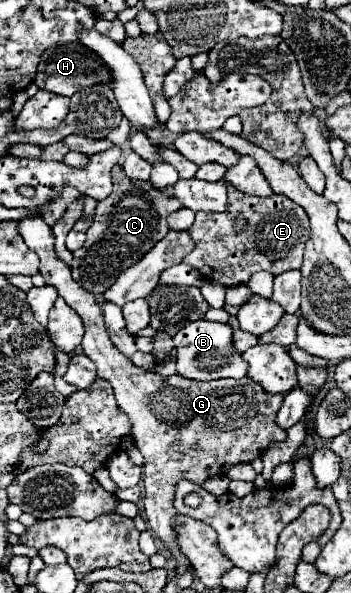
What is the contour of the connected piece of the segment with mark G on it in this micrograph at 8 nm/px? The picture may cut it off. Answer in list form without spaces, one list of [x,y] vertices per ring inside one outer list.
[[[26,216],[18,222],[18,234],[24,238],[26,246],[38,254],[40,258],[40,274],[44,276],[46,284],[54,286],[58,290],[58,294],[66,300],[66,304],[70,308],[74,308],[74,312],[82,318],[86,334],[82,340],[82,348],[84,354],[96,364],[98,368],[98,376],[108,380],[114,388],[118,406],[124,414],[130,416],[132,422],[132,438],[136,442],[136,446],[140,448],[142,456],[144,456],[144,488],[146,488],[146,496],[144,496],[144,510],[146,510],[146,518],[148,518],[148,526],[150,530],[170,548],[170,552],[174,554],[174,558],[180,562],[180,566],[176,568],[176,576],[182,576],[184,572],[188,572],[188,568],[184,566],[186,558],[182,558],[182,552],[178,550],[178,546],[174,546],[174,528],[170,526],[170,522],[174,520],[174,516],[178,514],[174,510],[174,486],[180,480],[190,480],[196,484],[202,484],[206,478],[213,476],[224,476],[232,466],[242,464],[242,462],[252,462],[256,458],[256,454],[262,454],[272,442],[282,442],[286,438],[286,432],[274,422],[278,408],[282,406],[284,396],[282,394],[266,394],[262,390],[262,386],[258,386],[254,380],[250,378],[242,378],[242,380],[214,380],[214,382],[196,382],[196,380],[186,380],[178,374],[170,376],[170,378],[158,378],[154,372],[150,370],[142,370],[138,366],[134,366],[112,342],[110,336],[104,328],[102,322],[102,310],[96,304],[92,294],[86,294],[86,290],[82,290],[82,286],[78,286],[72,276],[70,276],[70,266],[66,262],[62,262],[54,250],[54,232],[52,228],[42,220],[42,216]]]

